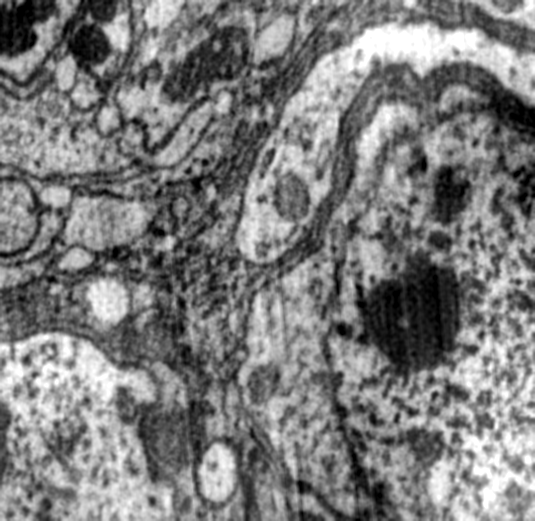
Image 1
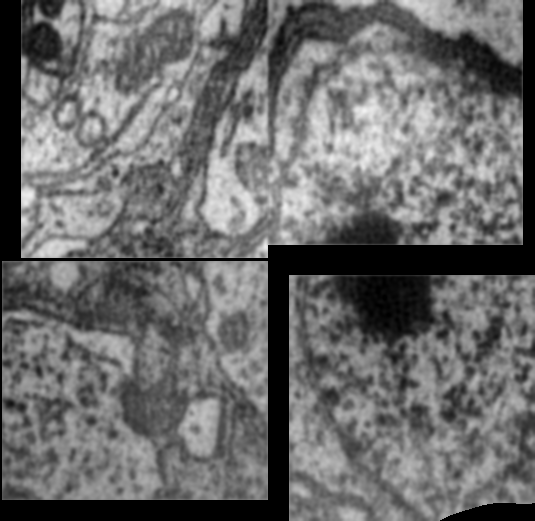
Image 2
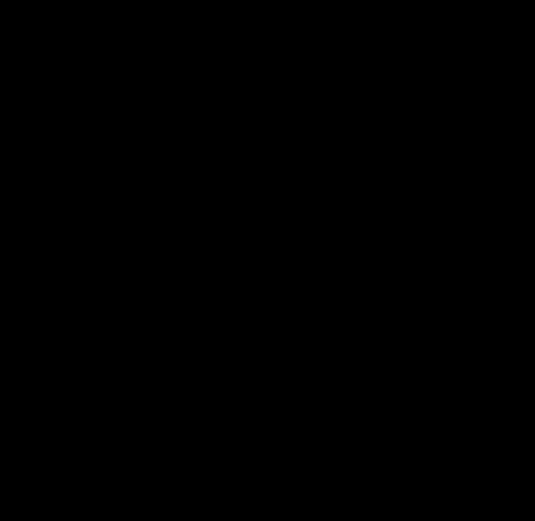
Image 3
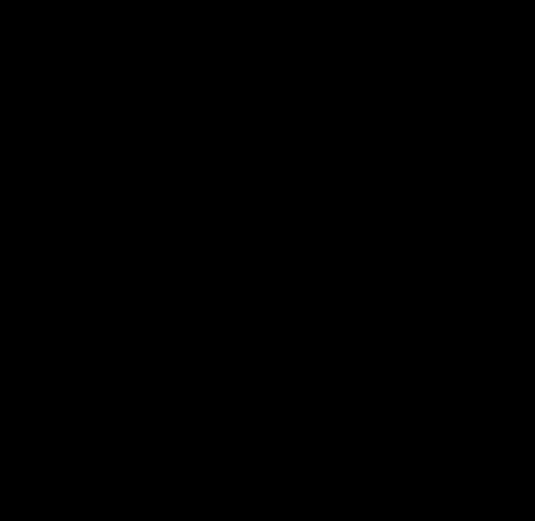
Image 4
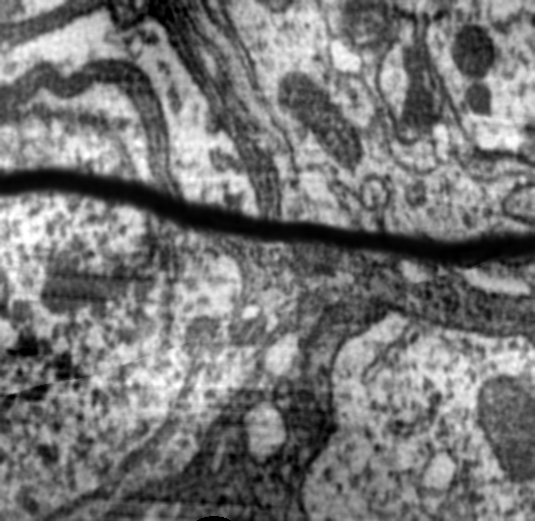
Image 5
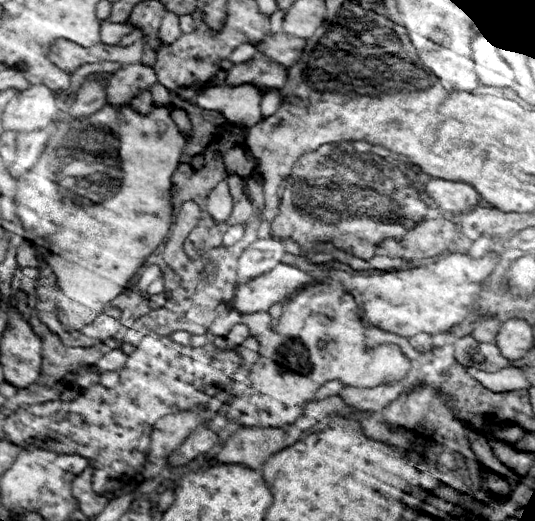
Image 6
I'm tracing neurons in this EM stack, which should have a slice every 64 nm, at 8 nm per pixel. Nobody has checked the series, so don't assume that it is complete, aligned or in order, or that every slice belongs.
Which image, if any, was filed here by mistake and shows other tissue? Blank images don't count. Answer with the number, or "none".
6

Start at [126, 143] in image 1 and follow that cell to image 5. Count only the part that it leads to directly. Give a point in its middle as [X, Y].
[375, 194]

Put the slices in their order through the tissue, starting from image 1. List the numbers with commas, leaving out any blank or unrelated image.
1, 2, 5

